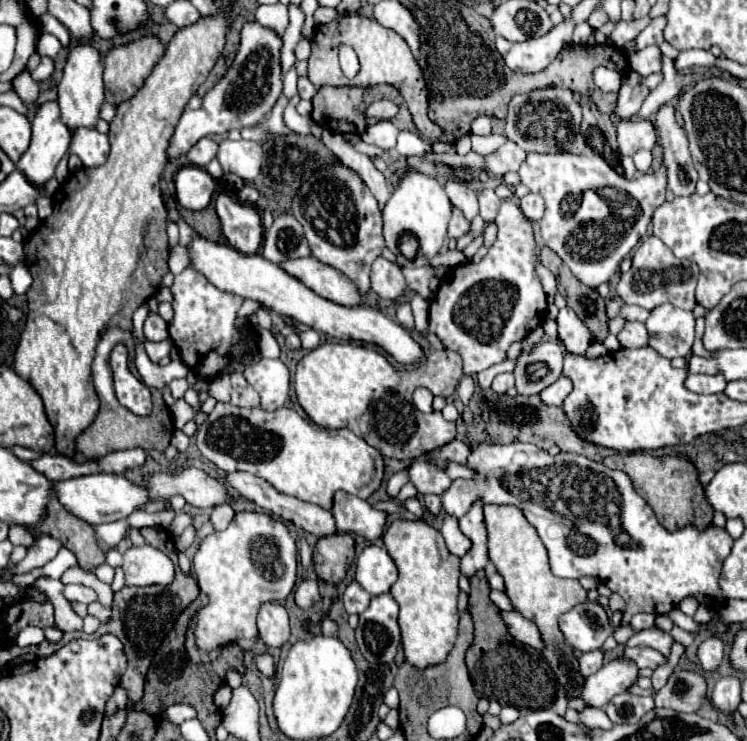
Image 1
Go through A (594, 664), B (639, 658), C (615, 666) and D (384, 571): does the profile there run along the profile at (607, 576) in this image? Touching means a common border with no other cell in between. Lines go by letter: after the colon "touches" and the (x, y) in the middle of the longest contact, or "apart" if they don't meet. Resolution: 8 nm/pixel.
A: apart
B: apart
C: apart
D: apart

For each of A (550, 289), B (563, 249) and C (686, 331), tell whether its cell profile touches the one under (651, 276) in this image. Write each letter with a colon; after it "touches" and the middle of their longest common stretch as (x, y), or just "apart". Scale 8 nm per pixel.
A: apart
B: touches (639, 243)
C: touches (672, 305)

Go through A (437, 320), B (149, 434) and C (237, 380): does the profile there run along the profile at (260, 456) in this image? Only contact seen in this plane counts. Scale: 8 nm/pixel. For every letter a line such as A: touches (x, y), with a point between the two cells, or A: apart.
A: apart
B: apart
C: touches (243, 406)

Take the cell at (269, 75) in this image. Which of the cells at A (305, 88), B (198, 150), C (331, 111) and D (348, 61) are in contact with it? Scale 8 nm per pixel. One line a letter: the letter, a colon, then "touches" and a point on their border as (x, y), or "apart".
A: apart
B: touches (198, 141)
C: apart
D: apart

